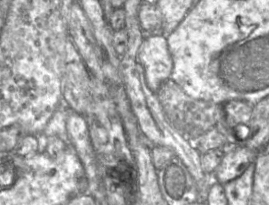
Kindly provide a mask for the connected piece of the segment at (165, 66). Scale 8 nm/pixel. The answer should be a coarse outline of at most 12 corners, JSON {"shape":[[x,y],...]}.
{"shape":[[146,34],[138,58],[154,92],[173,68],[166,37]]}

